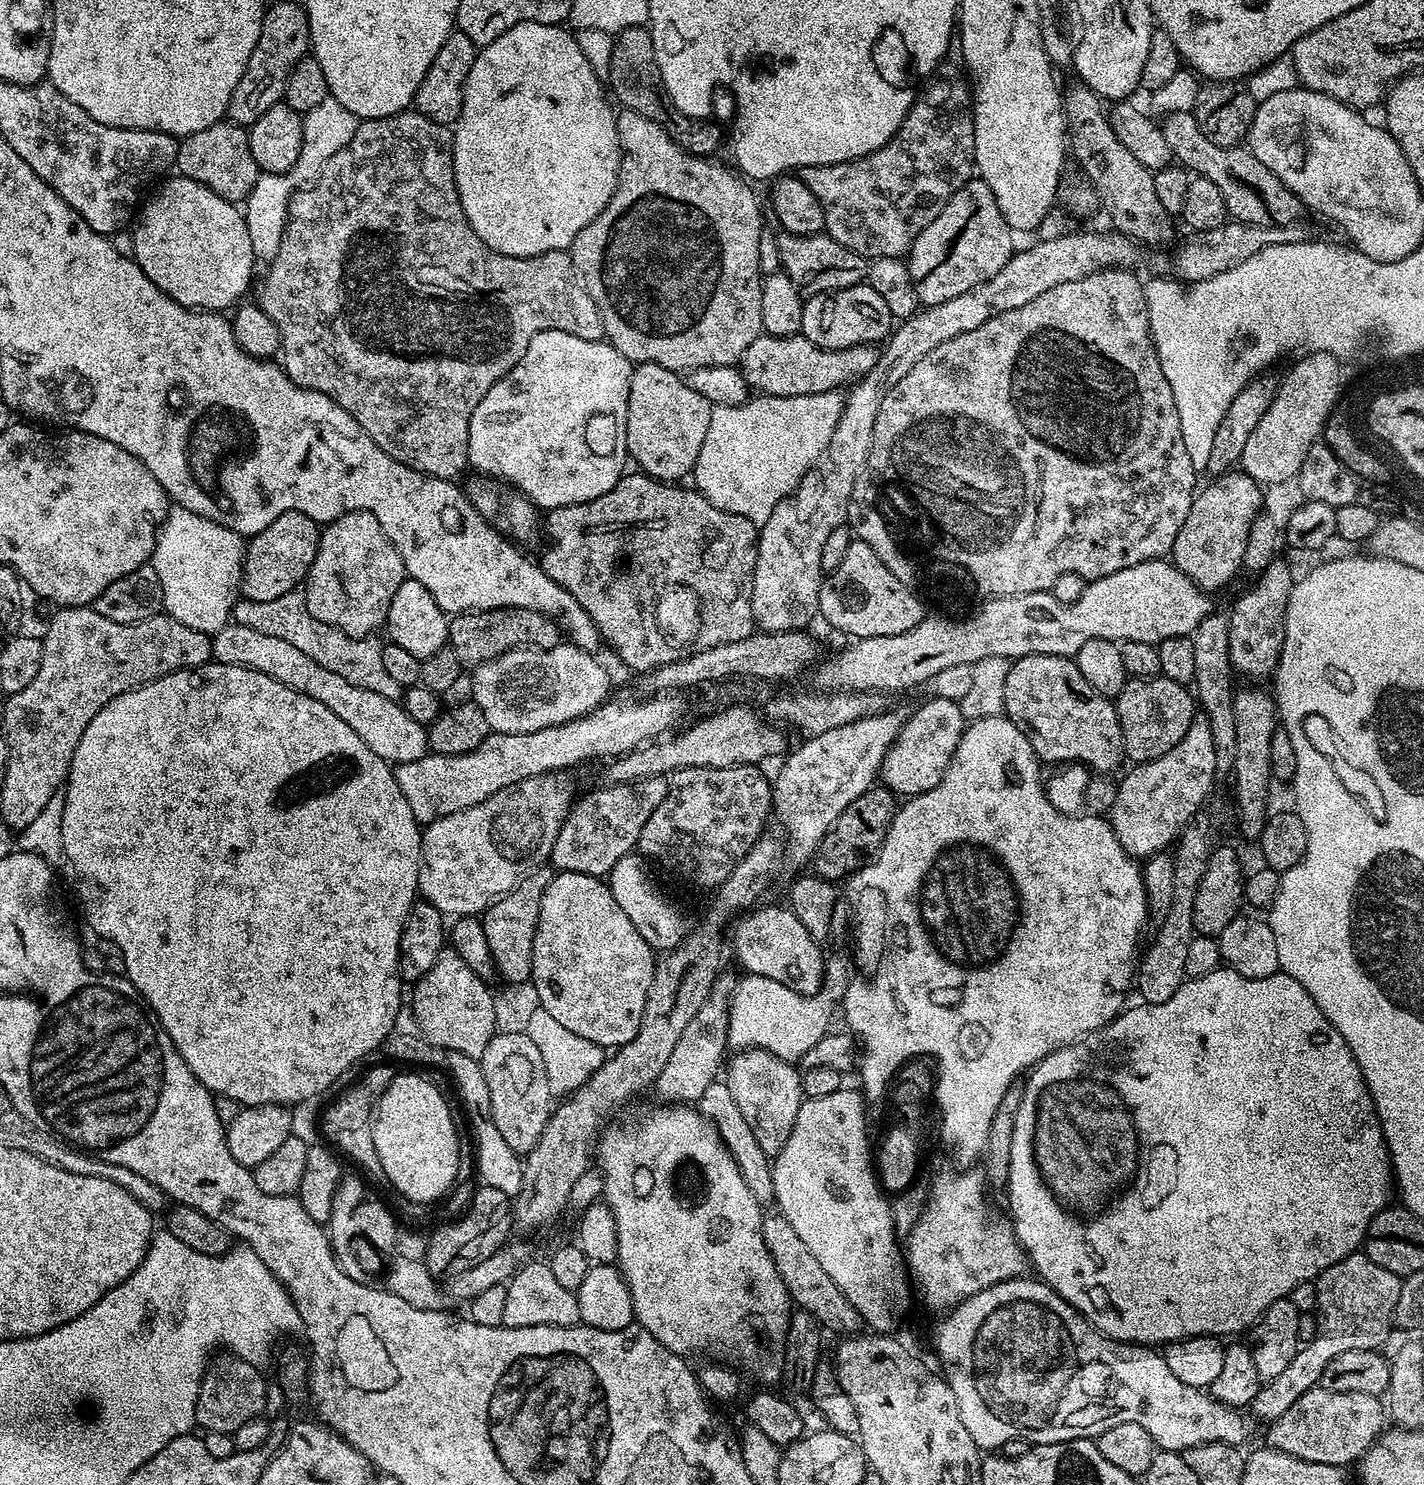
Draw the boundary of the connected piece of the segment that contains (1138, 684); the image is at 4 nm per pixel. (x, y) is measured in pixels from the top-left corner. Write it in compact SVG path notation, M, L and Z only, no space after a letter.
M1159 675L1153 680L1129 678L1114 697L1124 739L1124 755L1133 765L1145 764L1174 749L1198 715L1198 704L1185 685Z

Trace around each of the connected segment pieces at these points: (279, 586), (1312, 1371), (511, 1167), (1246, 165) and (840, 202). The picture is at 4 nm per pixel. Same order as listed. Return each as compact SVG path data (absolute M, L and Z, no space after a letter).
M287 512L266 530L247 541L244 549L244 574L240 581L243 599L254 602L271 602L282 594L297 591L308 578L308 571L318 554L322 528L301 512Z
M1354 1251L1346 1258L1334 1262L1334 1266L1330 1266L1322 1275L1316 1277L1315 1281L1318 1290L1318 1302L1314 1313L1316 1318L1314 1338L1307 1341L1299 1349L1296 1357L1290 1362L1290 1366L1282 1374L1274 1377L1273 1380L1263 1381L1252 1394L1250 1411L1258 1419L1264 1420L1263 1422L1282 1418L1282 1414L1286 1414L1286 1410L1290 1410L1290 1406L1294 1406L1294 1402L1298 1402L1298 1398L1302 1398L1302 1394L1306 1394L1306 1390L1317 1387L1324 1369L1332 1359L1352 1350L1383 1349L1388 1332L1393 1331L1398 1294L1402 1283L1401 1277L1395 1276L1389 1270L1382 1269L1377 1263L1372 1262L1363 1251Z
M457 1052L448 1053L446 1071L452 1075L456 1083L456 1092L464 1103L464 1112L468 1115L468 1124L472 1127L472 1136L476 1139L476 1168L480 1171L483 1187L502 1190L509 1198L514 1198L522 1186L524 1165L521 1153L510 1150L510 1146L498 1134L498 1126L494 1126L494 1118L490 1110L490 1086L486 1083L486 1074L482 1074L479 1059Z
M1175 112L1163 117L1160 124L1173 161L1179 162L1189 173L1205 176L1222 193L1228 216L1241 224L1270 227L1290 224L1301 219L1302 205L1298 197L1280 182L1273 172L1266 170L1247 146L1227 148L1214 146L1198 126L1192 112Z
M941 63L923 81L922 87L915 93L902 126L896 131L894 138L886 142L886 146L850 162L799 169L798 175L806 190L810 190L810 194L814 194L814 198L818 198L822 206L824 232L869 261L907 257L918 234L922 234L922 230L926 230L926 226L930 226L930 222L934 222L934 218L942 214L952 195L964 183L973 179L976 151L970 84L959 67L956 69L948 63Z

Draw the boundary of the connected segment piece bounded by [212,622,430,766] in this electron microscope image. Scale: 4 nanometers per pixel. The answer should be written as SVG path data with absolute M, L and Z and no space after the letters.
M229 622L225 628L218 630L212 636L212 660L226 666L242 666L250 670L258 670L258 674L266 674L274 678L274 682L282 682L282 686L290 686L290 690L298 690L298 694L306 694L314 698L314 702L322 702L322 706L338 714L338 718L342 718L342 722L346 722L346 726L350 726L350 730L354 730L354 734L358 734L358 738L362 738L362 742L366 742L366 746L370 746L370 750L374 750L378 758L388 761L393 766L406 762L418 762L418 758L429 755L429 729L423 724L414 722L414 718L406 714L400 700L382 698L382 694L374 694L374 690L362 690L362 686L354 686L351 682L346 682L346 678L341 678L339 674L318 666L314 658L302 654L302 650L297 650L291 642L285 642L283 638L274 638L271 634L250 630L250 626Z

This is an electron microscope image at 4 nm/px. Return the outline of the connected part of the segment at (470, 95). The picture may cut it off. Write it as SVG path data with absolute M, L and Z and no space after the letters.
M542 22L516 24L498 38L494 38L494 42L483 45L477 51L474 66L470 66L470 78L466 78L462 110L452 128L452 157L454 158L456 189L458 198L462 202L462 210L466 210L466 218L470 226L474 226L474 234L478 234L478 238L482 238L486 246L502 254L537 256L543 252L562 252L571 249L578 230L594 222L594 218L598 218L598 214L608 205L620 177L622 153L616 125L617 113L612 112L613 105L606 95L606 88L601 77L597 76L590 62L586 62L582 50L578 50L575 35L571 31L567 32L566 29L567 27L559 24L543 24Z

